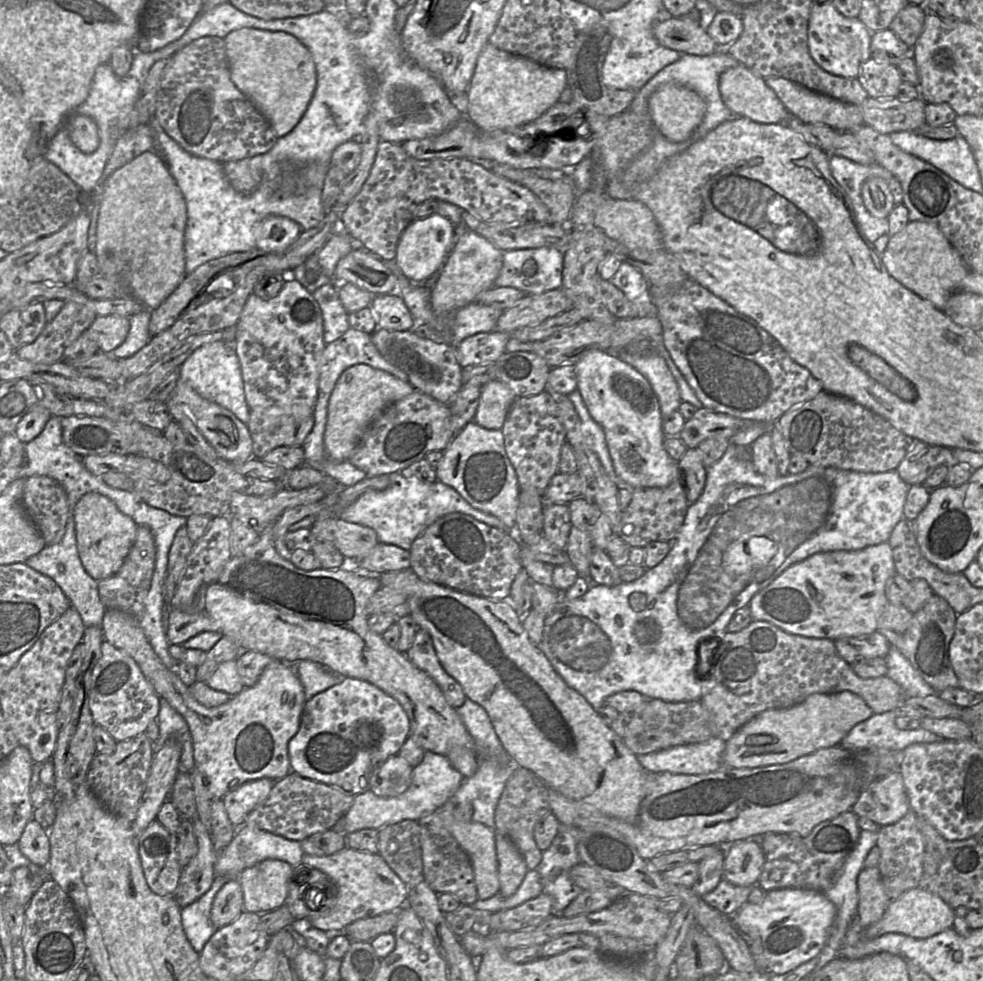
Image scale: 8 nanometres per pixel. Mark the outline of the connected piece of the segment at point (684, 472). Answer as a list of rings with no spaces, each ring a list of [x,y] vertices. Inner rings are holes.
[[[688,448],[683,458],[677,462],[689,504],[697,501],[703,492],[707,469],[703,464],[699,448]]]

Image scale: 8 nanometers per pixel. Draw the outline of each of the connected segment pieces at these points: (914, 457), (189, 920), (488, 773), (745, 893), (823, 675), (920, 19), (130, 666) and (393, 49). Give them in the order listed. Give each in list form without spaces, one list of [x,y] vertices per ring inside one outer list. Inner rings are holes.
[[[915,441],[896,471],[909,486],[924,484],[927,477],[940,465],[955,464],[950,448]]]
[[[216,875],[205,894],[181,909],[184,933],[193,949],[198,953],[201,952],[216,930],[210,919],[210,911],[215,895],[226,882],[226,877]]]
[[[466,698],[464,704],[457,709],[457,712],[469,734],[472,736],[474,750],[479,758],[479,764],[473,776],[464,778],[451,801],[457,805],[470,803],[473,808],[472,821],[482,823],[494,829],[495,810],[506,783],[513,773],[515,763],[503,748],[492,722],[483,707]]]
[[[724,878],[709,893],[701,898],[709,906],[719,910],[725,915],[734,915],[745,903],[753,886],[738,886]]]
[[[755,620],[739,632],[724,632],[721,639],[715,642],[715,649],[706,665],[709,670],[702,681],[701,701],[708,713],[712,737],[726,742],[740,727],[761,712],[795,706],[814,693],[853,692],[860,696],[875,714],[892,711],[901,705],[903,700],[901,687],[891,678],[860,678],[852,666],[838,654],[833,640],[790,634],[767,621]]]
[[[908,4],[894,18],[890,30],[913,49],[923,31],[927,13],[927,9],[920,5]]]
[[[104,640],[89,680],[88,701],[94,724],[104,728],[116,742],[134,738],[157,718],[159,699],[136,662]]]
[[[227,1],[211,10],[201,11],[186,32],[164,48],[150,53],[136,52],[136,61],[150,61],[150,65],[146,69],[148,71],[156,62],[173,55],[196,39],[205,36],[225,38],[234,30],[255,28],[292,34],[310,51],[316,66],[316,89],[300,122],[288,135],[277,138],[275,145],[269,152],[253,156],[262,157],[263,179],[259,187],[251,194],[241,194],[232,187],[225,175],[223,163],[190,154],[166,133],[156,116],[150,122],[151,127],[157,131],[160,145],[164,151],[164,160],[187,205],[185,231],[185,269],[187,275],[211,260],[256,248],[256,227],[271,215],[287,217],[298,223],[303,231],[320,226],[325,218],[322,202],[323,190],[314,185],[306,185],[305,179],[301,178],[296,166],[307,163],[329,164],[332,154],[338,146],[358,137],[364,119],[370,112],[374,112],[376,117],[381,141],[400,145],[410,140],[438,135],[457,124],[464,117],[452,105],[447,91],[437,78],[408,58],[402,46],[401,33],[395,27],[395,16],[392,13],[377,14],[377,16],[373,16],[373,19],[368,19],[369,31],[364,35],[356,35],[346,27],[342,5],[339,8],[327,7],[318,13],[309,15],[264,20],[240,11]],[[368,70],[371,70],[371,74],[374,76],[373,87],[366,79]]]

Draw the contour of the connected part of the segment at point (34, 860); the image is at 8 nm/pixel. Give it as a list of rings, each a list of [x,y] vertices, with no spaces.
[[[30,819],[26,824],[19,841],[21,853],[34,865],[47,867],[50,859],[48,831],[37,821]]]

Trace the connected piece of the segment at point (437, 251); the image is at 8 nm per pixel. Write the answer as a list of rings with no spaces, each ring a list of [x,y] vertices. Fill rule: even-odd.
[[[435,213],[422,219],[414,219],[400,236],[396,264],[403,275],[414,284],[425,284],[435,277],[455,243],[455,226],[445,217]]]

